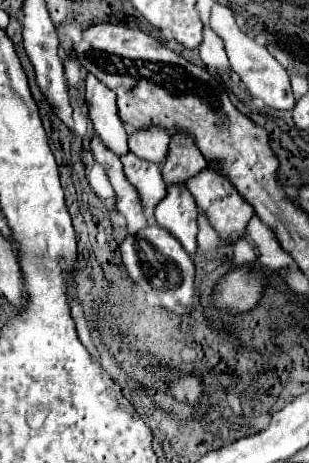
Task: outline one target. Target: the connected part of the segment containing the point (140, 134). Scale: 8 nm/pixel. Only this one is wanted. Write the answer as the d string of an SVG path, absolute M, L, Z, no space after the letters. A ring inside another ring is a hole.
M149 124L129 136L129 150L139 158L157 164L165 160L167 144L169 144L169 134L155 124Z

